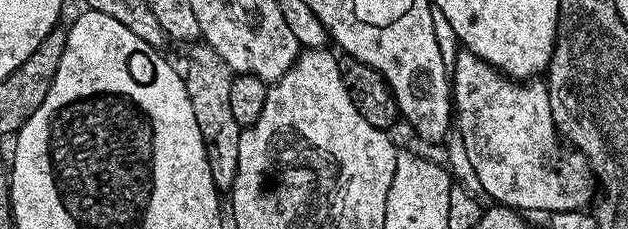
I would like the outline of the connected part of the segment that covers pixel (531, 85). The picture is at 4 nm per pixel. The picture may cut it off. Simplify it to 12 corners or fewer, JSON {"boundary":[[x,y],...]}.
{"boundary":[[461,49],[456,134],[494,204],[594,202],[589,161],[559,138],[549,88]]}

